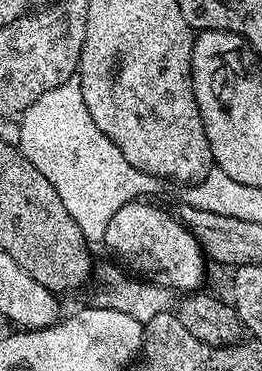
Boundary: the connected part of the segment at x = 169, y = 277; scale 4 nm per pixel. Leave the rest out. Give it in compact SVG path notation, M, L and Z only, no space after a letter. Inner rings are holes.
M137 200L126 203L111 217L106 227L103 245L108 245L112 254L121 258L125 267L133 266L136 270L149 270L156 274L155 281L159 285L169 287L173 291L196 292L204 282L204 262L206 255L200 242L184 223L172 218L164 210L156 206L147 206L147 201Z

